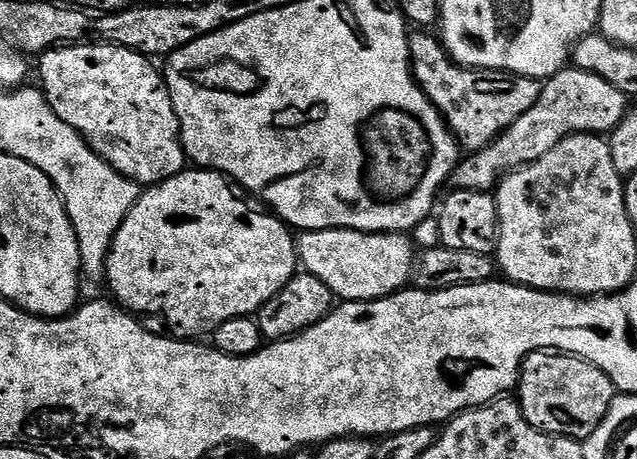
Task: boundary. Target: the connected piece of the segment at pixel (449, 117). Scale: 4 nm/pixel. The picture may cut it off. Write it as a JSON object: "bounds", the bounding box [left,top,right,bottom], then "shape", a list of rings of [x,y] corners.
{"bounds":[410,31,543,154],"shape":[[[418,31],[410,37],[410,69],[414,80],[428,95],[428,99],[440,111],[440,115],[458,138],[461,148],[467,154],[478,153],[491,145],[505,129],[510,129],[526,111],[537,103],[542,94],[543,82],[532,77],[521,77],[515,73],[502,73],[499,69],[467,69],[458,65],[446,52],[445,45],[433,32]]]}

